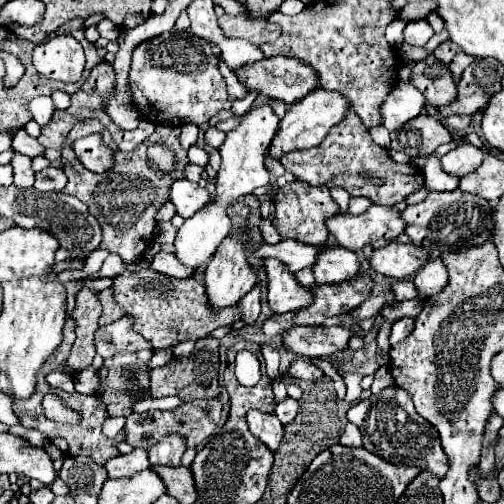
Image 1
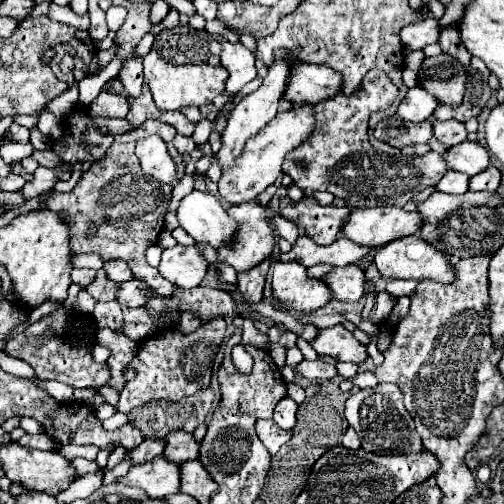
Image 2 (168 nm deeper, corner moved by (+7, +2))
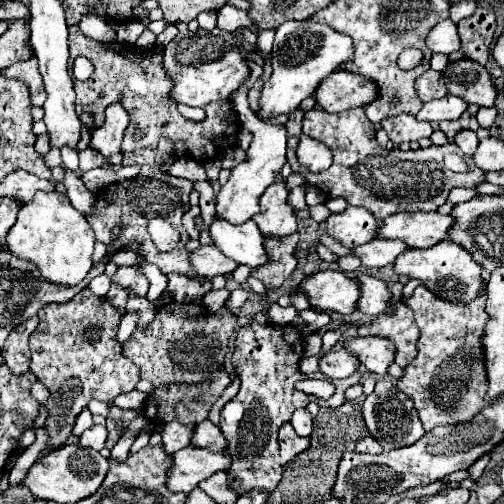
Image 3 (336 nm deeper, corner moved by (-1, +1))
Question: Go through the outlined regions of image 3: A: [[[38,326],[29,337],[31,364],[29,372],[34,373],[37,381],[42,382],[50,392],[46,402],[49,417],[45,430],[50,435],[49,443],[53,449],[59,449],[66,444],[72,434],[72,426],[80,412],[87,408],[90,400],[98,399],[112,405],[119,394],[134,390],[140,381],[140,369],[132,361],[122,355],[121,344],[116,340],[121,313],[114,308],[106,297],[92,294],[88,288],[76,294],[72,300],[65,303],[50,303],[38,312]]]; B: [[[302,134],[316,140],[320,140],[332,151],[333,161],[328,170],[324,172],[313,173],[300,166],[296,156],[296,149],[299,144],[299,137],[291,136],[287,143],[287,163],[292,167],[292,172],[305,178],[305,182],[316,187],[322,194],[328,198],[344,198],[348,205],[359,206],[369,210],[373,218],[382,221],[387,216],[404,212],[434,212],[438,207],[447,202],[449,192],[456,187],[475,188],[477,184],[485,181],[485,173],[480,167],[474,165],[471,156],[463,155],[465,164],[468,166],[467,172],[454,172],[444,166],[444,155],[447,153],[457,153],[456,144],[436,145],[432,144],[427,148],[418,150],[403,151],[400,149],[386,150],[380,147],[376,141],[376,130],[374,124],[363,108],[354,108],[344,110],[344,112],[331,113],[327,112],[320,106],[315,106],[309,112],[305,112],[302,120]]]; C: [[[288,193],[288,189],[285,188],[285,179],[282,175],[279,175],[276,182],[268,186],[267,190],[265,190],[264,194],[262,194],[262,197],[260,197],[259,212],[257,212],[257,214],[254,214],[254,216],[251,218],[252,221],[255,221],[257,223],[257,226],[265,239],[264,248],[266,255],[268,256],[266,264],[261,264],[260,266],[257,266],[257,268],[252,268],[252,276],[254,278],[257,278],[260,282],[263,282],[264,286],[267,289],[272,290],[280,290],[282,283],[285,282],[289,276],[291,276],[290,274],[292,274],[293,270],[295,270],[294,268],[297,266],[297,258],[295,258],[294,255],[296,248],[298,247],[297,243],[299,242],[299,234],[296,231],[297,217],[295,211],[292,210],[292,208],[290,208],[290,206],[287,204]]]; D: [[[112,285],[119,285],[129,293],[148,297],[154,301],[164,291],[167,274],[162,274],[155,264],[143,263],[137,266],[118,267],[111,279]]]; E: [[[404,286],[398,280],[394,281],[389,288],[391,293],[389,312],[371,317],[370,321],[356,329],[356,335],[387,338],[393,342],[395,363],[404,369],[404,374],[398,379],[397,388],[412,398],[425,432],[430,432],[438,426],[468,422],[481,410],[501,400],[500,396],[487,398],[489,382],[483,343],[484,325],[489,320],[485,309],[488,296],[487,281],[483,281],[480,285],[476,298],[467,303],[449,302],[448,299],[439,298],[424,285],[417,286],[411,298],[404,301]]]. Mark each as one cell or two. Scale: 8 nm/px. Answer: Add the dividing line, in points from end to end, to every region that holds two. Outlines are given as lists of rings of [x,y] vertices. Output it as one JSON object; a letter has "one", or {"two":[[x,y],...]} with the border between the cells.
{"A":"one","B":"one","C":{"two":[[296,233],[293,232],[283,237],[267,237],[265,239]]},"D":{"two":[[135,266],[148,282],[146,296]]},"E":{"two":[[405,301],[413,313],[419,335],[415,343],[416,355],[404,368]]}}

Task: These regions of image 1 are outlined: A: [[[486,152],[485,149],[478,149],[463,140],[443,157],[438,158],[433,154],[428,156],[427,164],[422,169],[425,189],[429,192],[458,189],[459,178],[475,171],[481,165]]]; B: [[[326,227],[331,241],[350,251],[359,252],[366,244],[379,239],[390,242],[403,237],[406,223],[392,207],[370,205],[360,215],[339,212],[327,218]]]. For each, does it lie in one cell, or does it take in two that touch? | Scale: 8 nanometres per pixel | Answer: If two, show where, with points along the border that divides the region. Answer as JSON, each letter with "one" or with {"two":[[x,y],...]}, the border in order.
{"A":{"two":[[440,158],[441,167],[448,174],[458,179]]},"B":"one"}

